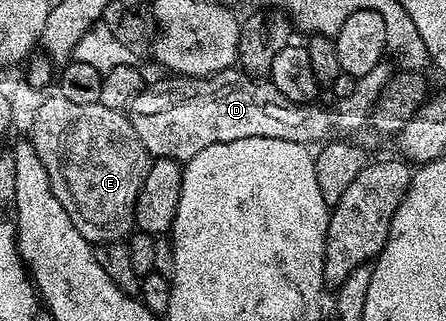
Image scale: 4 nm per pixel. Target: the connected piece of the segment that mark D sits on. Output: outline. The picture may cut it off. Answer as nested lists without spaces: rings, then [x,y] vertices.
[[[236,67],[204,77],[176,74],[162,77],[155,82],[150,81],[129,107],[135,134],[139,134],[139,142],[143,142],[150,157],[158,160],[188,162],[195,158],[195,154],[199,154],[199,150],[207,150],[207,146],[239,141],[242,138],[278,138],[311,146],[326,141],[331,130],[334,131],[335,128],[332,113],[328,113],[320,104],[295,104],[284,98],[272,82],[248,76]]]

